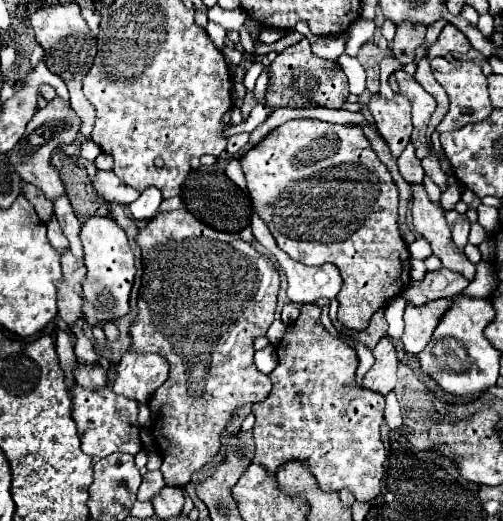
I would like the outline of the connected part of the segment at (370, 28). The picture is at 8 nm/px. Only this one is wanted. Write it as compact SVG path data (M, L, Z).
M358 18L348 30L352 36L350 36L350 42L346 44L346 54L356 56L360 46L366 44L374 36L374 22L366 20L366 18Z

